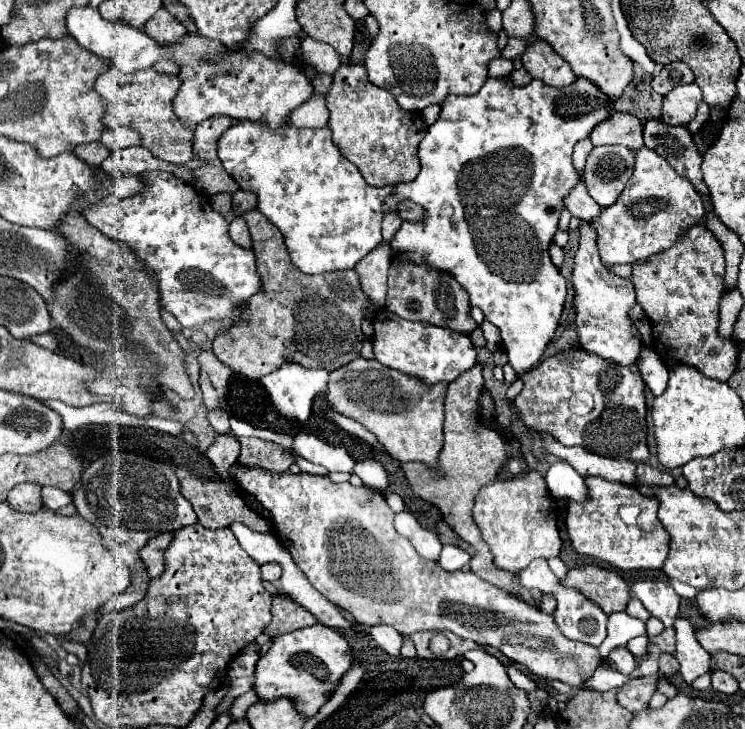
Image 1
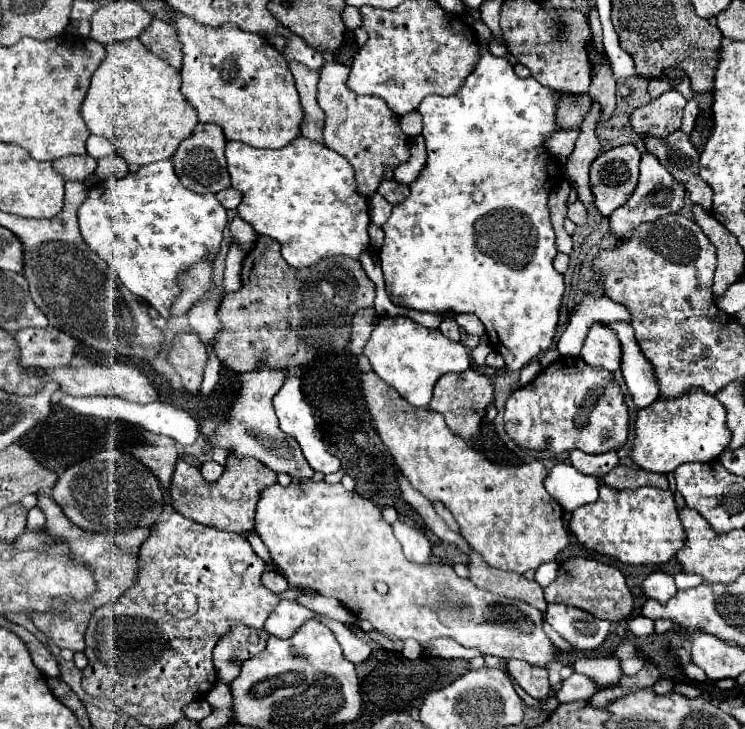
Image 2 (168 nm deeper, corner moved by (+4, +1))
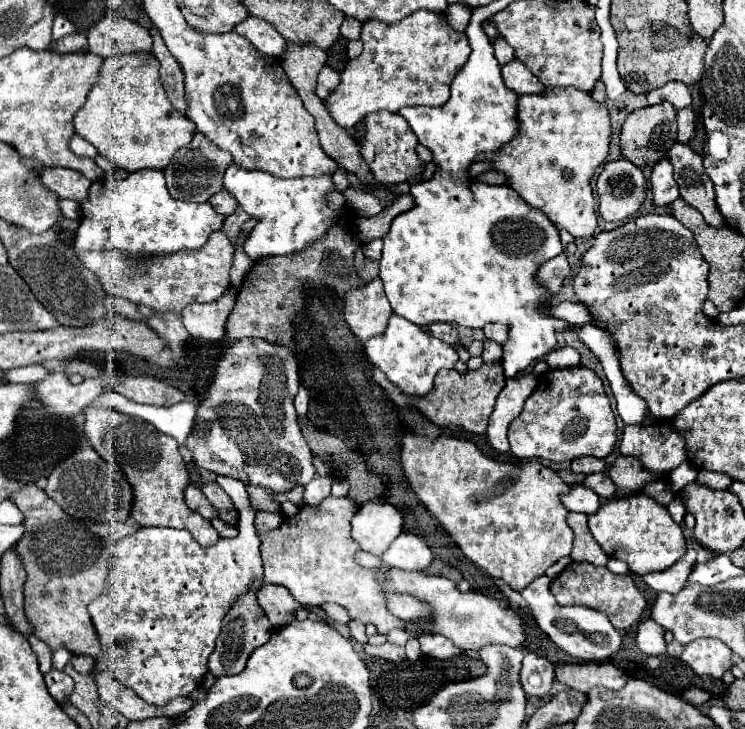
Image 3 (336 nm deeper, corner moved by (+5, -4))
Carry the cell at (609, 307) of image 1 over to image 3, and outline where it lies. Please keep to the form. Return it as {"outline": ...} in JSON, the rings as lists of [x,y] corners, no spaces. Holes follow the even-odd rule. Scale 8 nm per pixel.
{"outline":[[[546,87],[540,95],[518,97],[516,119],[518,133],[512,141],[494,151],[492,169],[504,173],[508,185],[518,191],[530,207],[544,211],[558,229],[564,229],[574,237],[592,237],[596,233],[596,211],[590,181],[596,169],[606,161],[612,135],[606,103],[598,103],[588,91],[578,91],[574,87]],[[564,169],[570,171],[570,177],[564,177]]]}

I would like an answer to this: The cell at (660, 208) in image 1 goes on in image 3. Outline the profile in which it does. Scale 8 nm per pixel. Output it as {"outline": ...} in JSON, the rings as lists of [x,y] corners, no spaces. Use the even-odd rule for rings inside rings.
{"outline":[[[664,157],[658,165],[654,165],[650,175],[650,187],[652,187],[652,199],[656,205],[670,205],[674,199],[680,197],[678,185],[672,177],[670,159]]]}

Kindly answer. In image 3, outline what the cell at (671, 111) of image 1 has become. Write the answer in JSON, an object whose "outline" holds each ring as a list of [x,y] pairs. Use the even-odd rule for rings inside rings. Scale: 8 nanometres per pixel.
{"outline":[[[658,103],[652,107],[636,109],[628,115],[628,119],[622,125],[622,133],[620,133],[622,157],[640,169],[644,165],[658,163],[662,157],[666,157],[668,149],[674,143],[676,143],[676,111],[674,107],[670,107],[670,103]]]}

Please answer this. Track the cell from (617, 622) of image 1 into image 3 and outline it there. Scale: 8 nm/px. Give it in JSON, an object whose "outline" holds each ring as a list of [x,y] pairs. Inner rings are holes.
{"outline":[[[644,619],[638,625],[636,635],[638,647],[646,655],[664,655],[666,653],[666,641],[664,641],[664,627],[658,625],[654,619]]]}

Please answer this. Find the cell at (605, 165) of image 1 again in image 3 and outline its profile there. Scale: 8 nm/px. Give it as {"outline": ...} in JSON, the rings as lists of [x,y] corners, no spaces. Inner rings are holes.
{"outline":[[[618,159],[604,165],[596,179],[596,191],[600,215],[606,221],[622,221],[632,217],[646,201],[648,181],[628,159]]]}

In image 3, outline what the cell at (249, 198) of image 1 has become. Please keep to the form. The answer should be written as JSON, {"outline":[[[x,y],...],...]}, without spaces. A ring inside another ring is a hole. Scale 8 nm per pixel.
{"outline":[[[220,191],[218,195],[212,195],[212,199],[208,201],[212,207],[214,207],[214,211],[216,213],[220,213],[220,215],[232,215],[234,213],[234,209],[238,207],[238,201],[228,193],[228,191]]]}

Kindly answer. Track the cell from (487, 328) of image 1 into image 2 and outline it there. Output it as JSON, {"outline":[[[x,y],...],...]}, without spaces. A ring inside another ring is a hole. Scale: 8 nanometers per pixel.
{"outline":[[[483,334],[483,336],[481,336],[479,346],[471,352],[471,358],[473,358],[473,362],[475,362],[477,366],[485,366],[485,358],[487,358],[487,354],[489,354],[489,352],[491,352],[489,338],[487,338],[487,334]]]}

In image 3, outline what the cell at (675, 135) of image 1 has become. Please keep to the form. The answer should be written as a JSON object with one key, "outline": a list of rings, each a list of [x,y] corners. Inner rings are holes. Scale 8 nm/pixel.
{"outline":[[[674,143],[668,151],[668,159],[674,165],[674,179],[680,185],[680,197],[690,207],[698,209],[706,223],[714,227],[724,227],[726,221],[716,207],[714,183],[702,167],[702,157],[694,153],[688,145]]]}

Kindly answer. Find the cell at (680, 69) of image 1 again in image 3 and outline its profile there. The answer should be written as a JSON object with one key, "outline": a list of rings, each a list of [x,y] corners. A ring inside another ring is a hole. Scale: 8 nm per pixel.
{"outline":[[[670,81],[664,87],[658,87],[658,89],[648,93],[648,105],[656,105],[656,103],[662,103],[662,101],[672,103],[674,109],[684,109],[692,103],[690,89],[684,83]]]}

